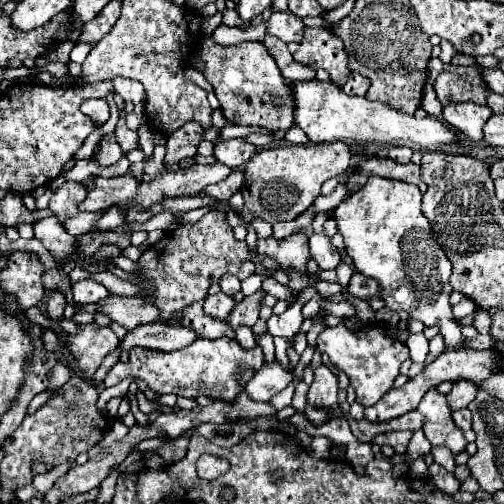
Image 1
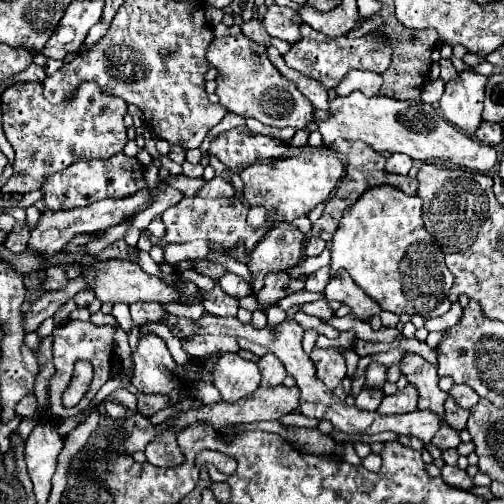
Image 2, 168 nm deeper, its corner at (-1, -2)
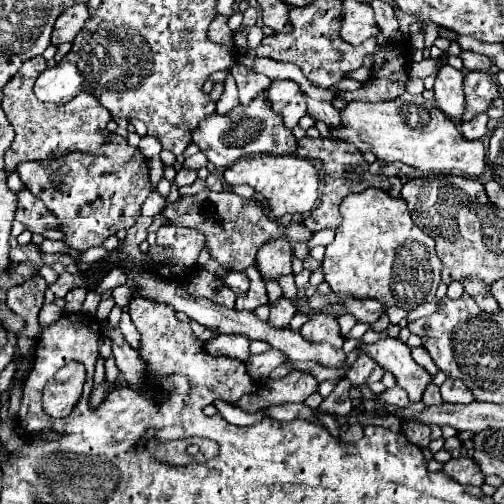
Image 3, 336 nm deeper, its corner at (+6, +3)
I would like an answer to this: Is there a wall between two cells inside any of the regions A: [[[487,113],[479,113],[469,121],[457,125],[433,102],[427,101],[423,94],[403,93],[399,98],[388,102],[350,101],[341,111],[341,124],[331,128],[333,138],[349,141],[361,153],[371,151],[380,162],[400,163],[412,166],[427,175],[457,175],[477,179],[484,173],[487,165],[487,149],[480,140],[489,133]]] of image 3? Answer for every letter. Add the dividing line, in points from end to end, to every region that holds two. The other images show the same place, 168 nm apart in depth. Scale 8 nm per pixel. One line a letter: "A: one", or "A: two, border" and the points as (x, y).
A: two, border (458, 125), (458, 130), (466, 138), (479, 140)

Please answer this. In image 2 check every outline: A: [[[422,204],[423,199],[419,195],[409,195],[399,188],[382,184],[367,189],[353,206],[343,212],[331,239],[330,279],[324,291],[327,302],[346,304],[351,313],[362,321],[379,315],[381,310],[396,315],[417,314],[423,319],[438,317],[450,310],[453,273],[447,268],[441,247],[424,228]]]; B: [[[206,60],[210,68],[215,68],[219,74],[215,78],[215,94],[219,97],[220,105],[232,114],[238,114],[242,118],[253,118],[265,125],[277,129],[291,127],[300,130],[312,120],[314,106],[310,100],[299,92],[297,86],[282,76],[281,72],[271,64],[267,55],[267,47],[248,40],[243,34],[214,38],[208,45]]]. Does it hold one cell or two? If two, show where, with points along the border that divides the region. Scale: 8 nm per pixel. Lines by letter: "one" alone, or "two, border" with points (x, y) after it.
A: two, border (330, 277), (340, 269), (345, 270), (354, 283), (381, 309)
B: one

